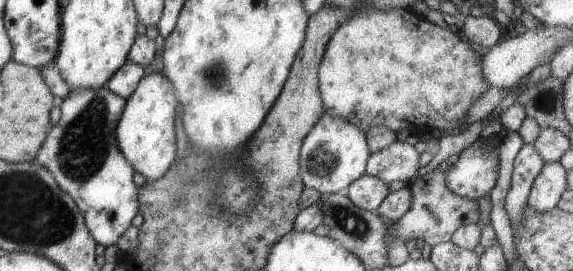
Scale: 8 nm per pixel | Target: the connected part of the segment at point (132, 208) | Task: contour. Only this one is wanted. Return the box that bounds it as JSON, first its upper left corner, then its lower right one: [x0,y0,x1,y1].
[34,89,137,247]

